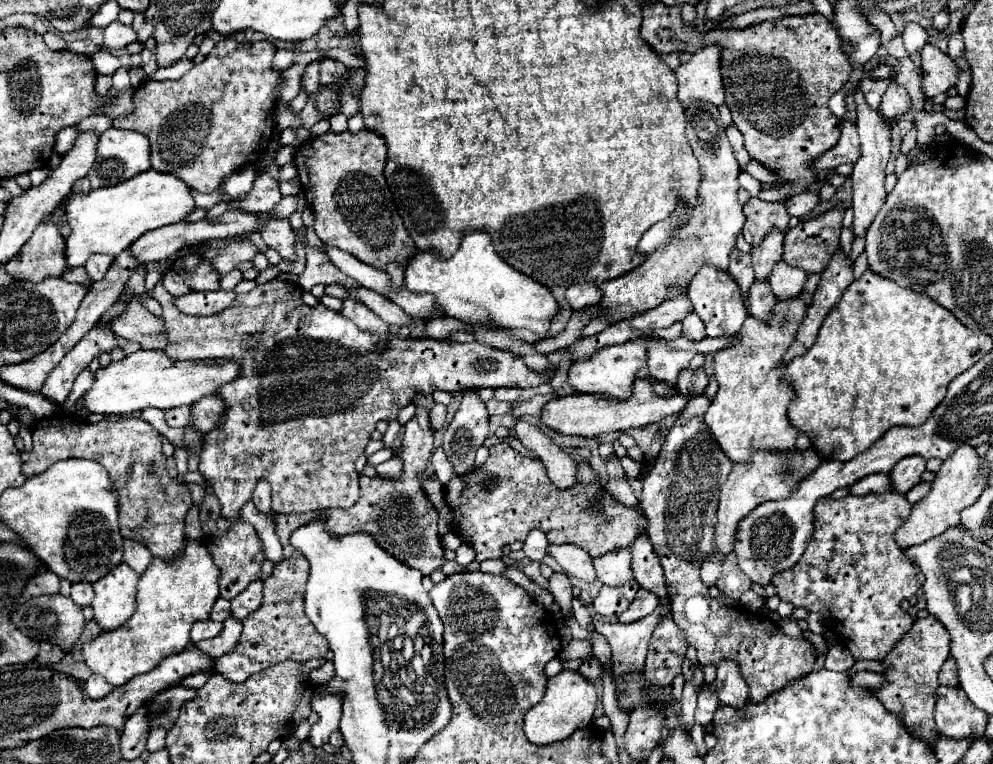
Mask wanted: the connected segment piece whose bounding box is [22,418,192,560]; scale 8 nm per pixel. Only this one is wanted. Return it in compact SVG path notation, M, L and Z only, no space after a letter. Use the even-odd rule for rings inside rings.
M50 418L32 430L32 440L34 440L34 450L30 452L28 462L22 466L22 472L32 478L34 474L42 474L48 470L52 464L68 458L90 458L94 462L100 462L118 492L120 498L120 532L124 538L136 540L144 544L156 558L166 558L166 560L176 560L176 556L184 554L184 518L188 510L192 508L192 498L190 498L190 488L178 480L174 480L168 470L166 470L166 456L162 454L162 442L160 434L140 418L120 418L116 422L102 420L98 424L88 424L88 422L72 422L68 418ZM156 464L156 472L150 472L148 466Z

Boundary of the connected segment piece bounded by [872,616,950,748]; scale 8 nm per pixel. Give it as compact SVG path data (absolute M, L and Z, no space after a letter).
M918 618L912 626L912 632L906 632L896 648L882 660L886 674L880 688L872 694L882 700L884 708L892 714L902 716L904 726L912 732L914 738L924 740L930 748L934 748L940 732L934 722L934 704L936 704L936 690L938 690L938 672L948 658L948 632L944 632L942 624L934 618Z

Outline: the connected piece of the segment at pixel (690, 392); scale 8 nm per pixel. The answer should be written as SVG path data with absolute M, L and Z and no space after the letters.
M682 370L678 378L678 390L686 396L700 396L708 386L708 376L704 370Z

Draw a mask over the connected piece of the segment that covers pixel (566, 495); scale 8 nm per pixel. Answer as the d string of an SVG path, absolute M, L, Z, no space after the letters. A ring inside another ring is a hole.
M506 442L490 446L484 468L452 478L446 488L446 502L454 512L454 532L474 546L478 562L502 558L502 546L514 540L524 542L532 528L544 530L550 544L576 544L590 556L602 556L618 548L630 548L648 524L640 512L608 496L590 464L578 464L578 484L560 490L550 482L540 460L518 454ZM488 480L492 480L492 488L486 488Z

